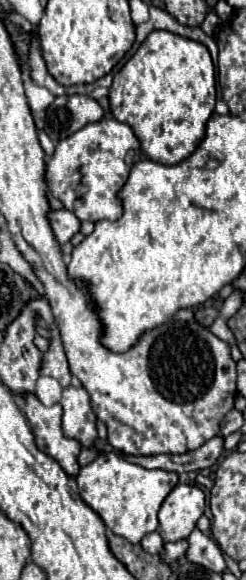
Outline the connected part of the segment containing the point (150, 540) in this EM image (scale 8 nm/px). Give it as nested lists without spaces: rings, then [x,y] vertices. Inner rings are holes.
[[[156,531],[148,533],[140,545],[142,545],[142,549],[146,549],[146,553],[160,553],[162,551],[162,537]]]

